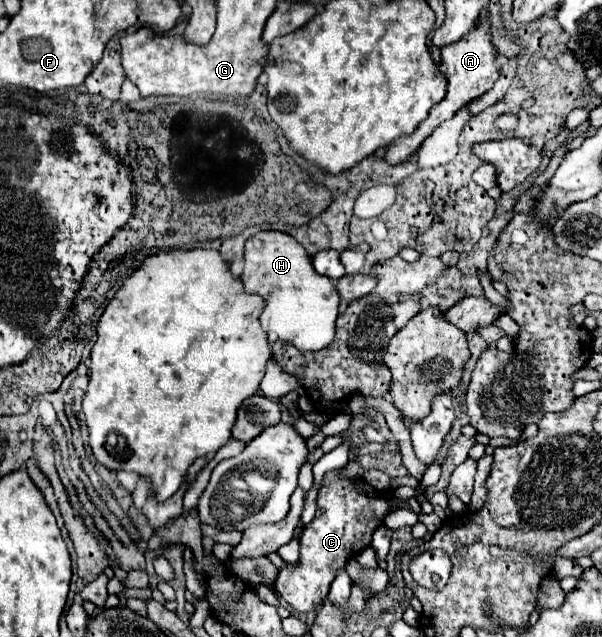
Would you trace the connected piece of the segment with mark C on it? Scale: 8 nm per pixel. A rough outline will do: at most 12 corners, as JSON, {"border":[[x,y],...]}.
{"border":[[323,478],[301,558],[275,590],[297,612],[321,608],[337,570],[371,544],[391,494]]}

